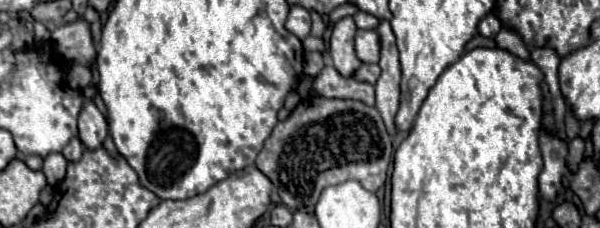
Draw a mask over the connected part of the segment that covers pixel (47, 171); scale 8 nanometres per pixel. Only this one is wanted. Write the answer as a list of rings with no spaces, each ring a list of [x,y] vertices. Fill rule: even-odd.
[[[54,154],[44,160],[44,176],[50,186],[58,186],[66,178],[66,166],[68,162],[62,154]]]

